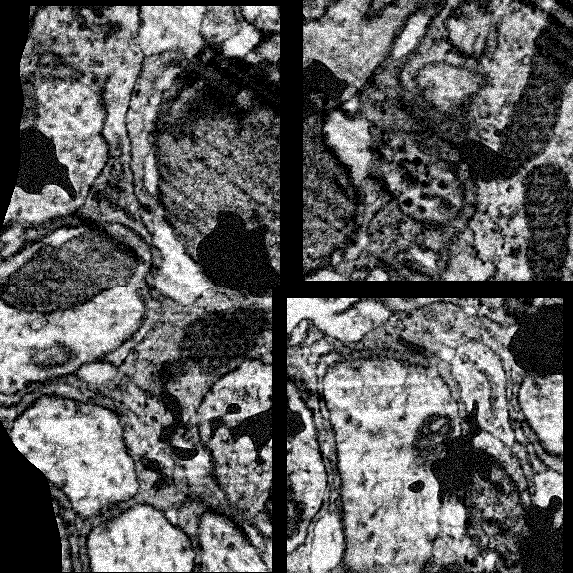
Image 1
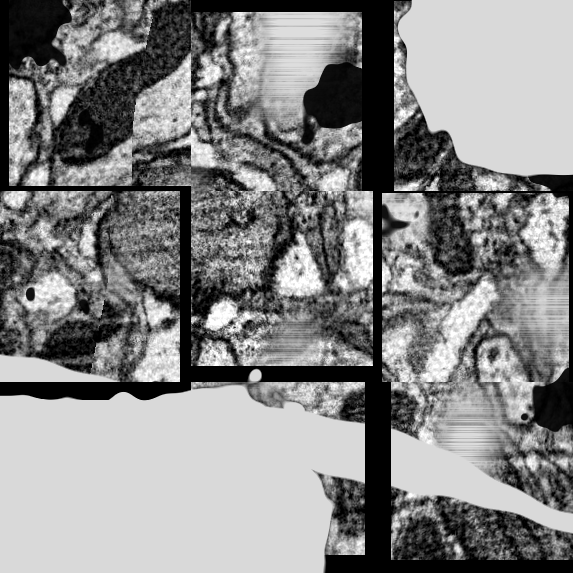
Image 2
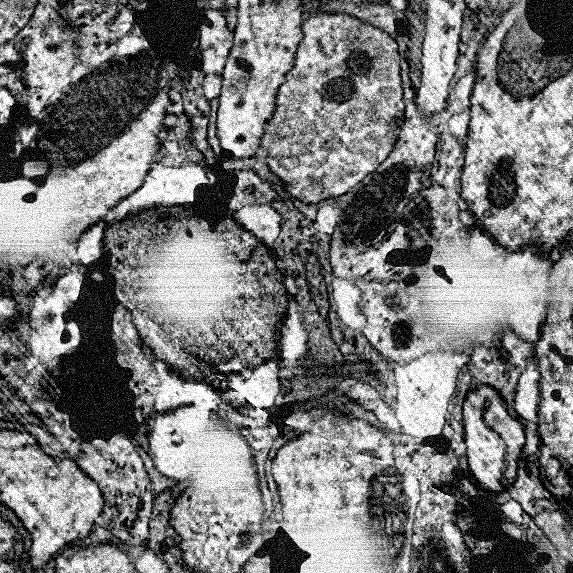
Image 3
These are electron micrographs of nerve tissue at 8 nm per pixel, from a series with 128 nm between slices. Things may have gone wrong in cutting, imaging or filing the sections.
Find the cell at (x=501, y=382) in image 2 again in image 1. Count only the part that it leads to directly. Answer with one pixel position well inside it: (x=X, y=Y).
(x=546, y=401)

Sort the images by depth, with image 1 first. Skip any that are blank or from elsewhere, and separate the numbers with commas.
1, 2, 3

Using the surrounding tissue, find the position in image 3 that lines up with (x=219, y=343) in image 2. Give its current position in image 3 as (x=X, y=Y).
(x=232, y=410)

